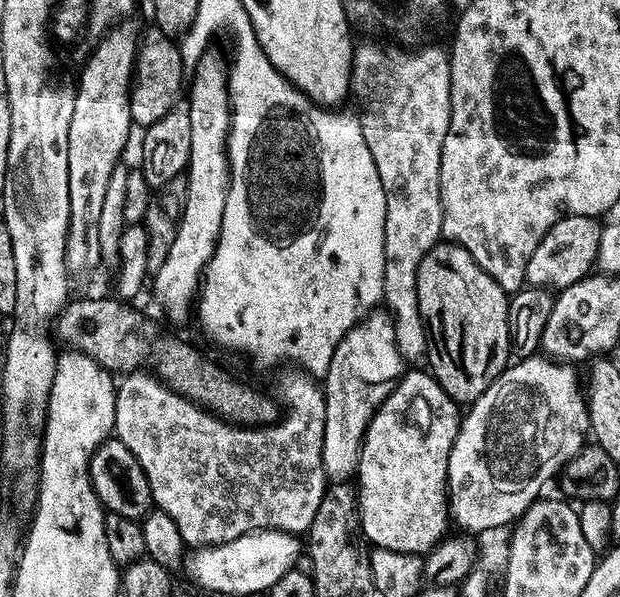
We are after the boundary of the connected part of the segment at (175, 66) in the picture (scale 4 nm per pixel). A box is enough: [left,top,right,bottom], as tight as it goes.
[129,25,187,129]

